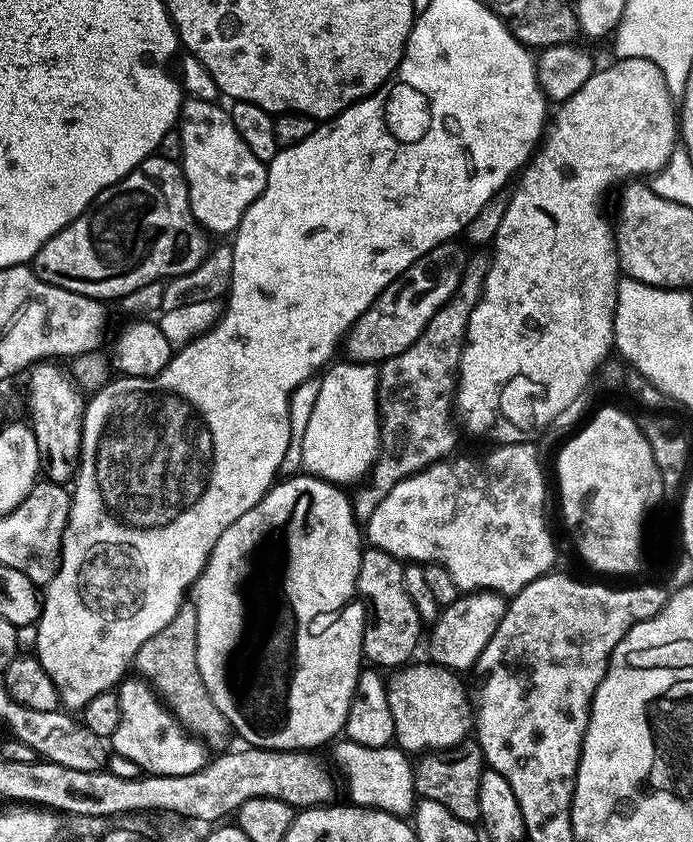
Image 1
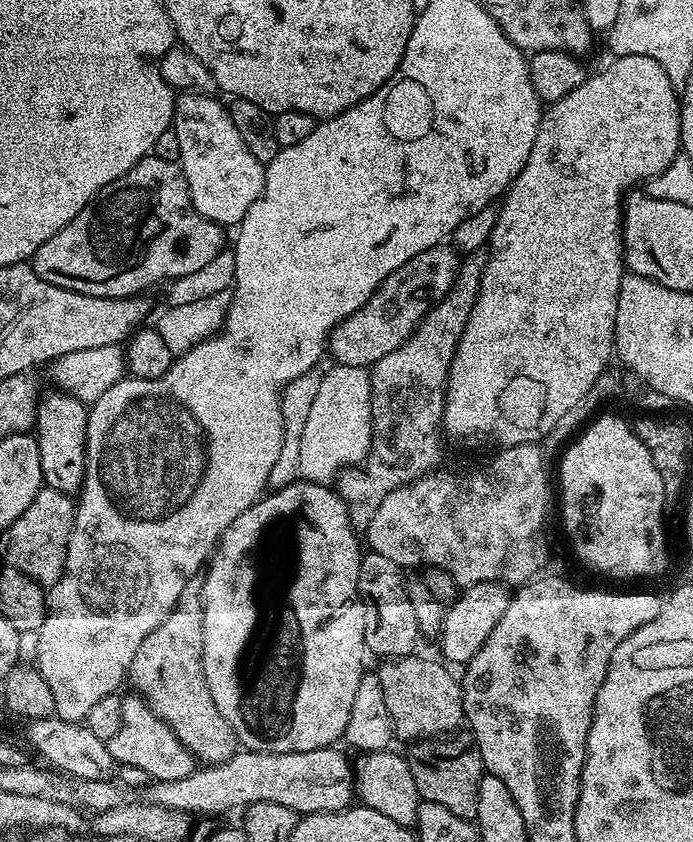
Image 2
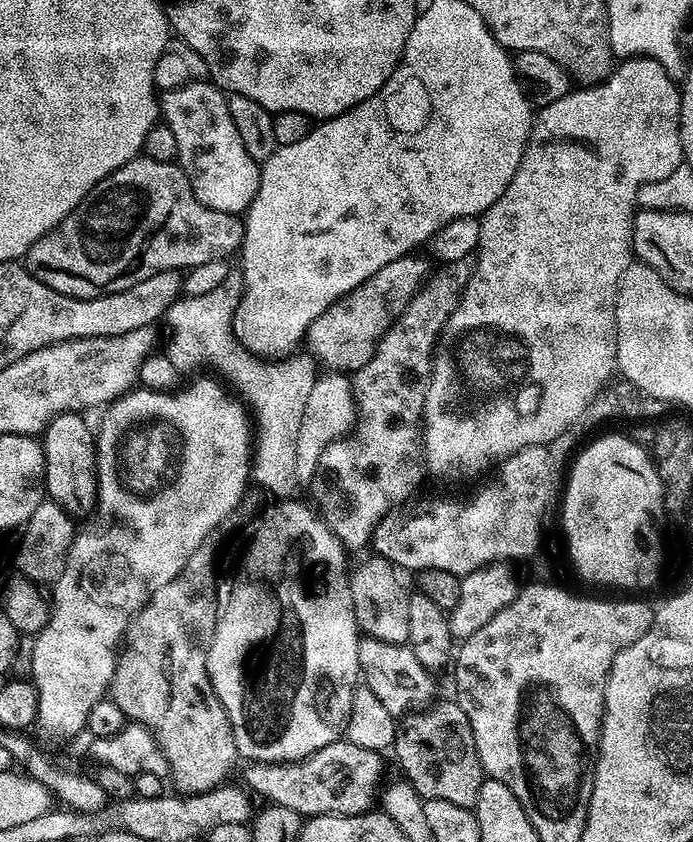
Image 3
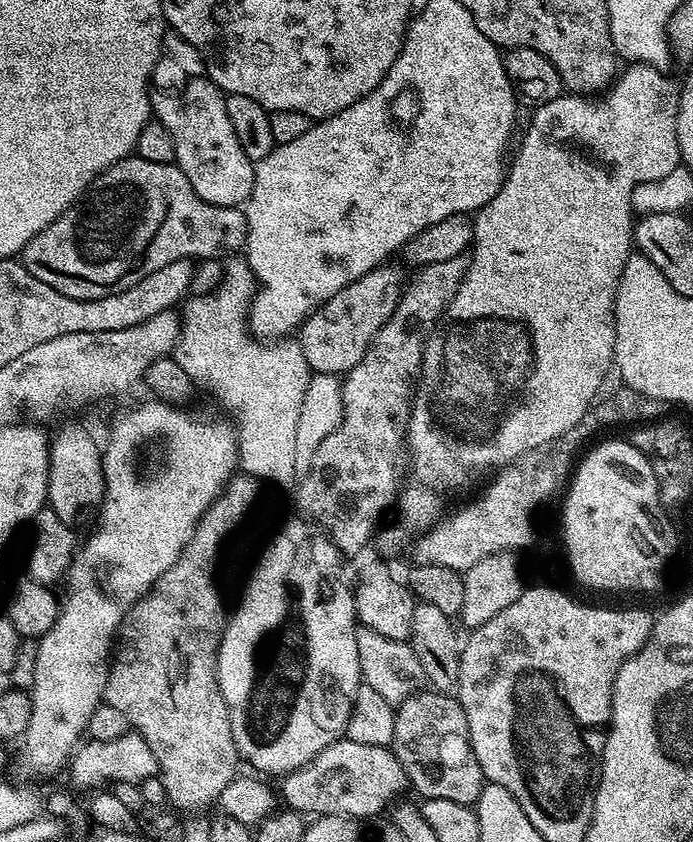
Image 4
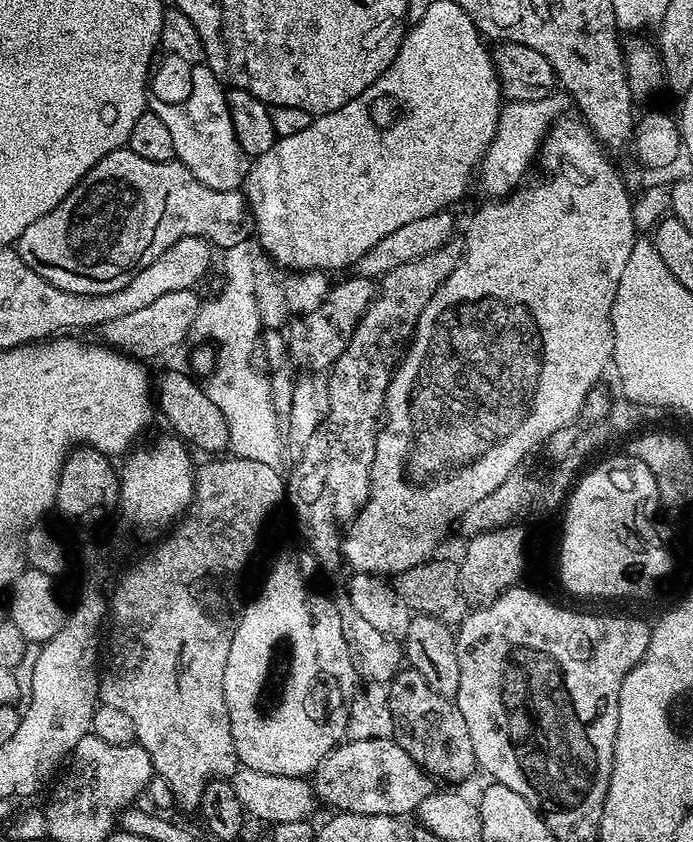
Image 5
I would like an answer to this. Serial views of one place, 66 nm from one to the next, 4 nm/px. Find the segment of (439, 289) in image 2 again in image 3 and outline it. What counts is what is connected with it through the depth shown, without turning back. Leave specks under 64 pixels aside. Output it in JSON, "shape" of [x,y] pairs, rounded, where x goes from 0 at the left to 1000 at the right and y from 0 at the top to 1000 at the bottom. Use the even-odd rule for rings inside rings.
{"shape":[[[612,302],[569,306],[569,311],[551,316],[545,325],[522,335],[522,340],[517,340],[505,349],[478,361],[444,388],[443,412],[450,412],[449,422],[469,438],[512,444],[522,435],[528,435],[528,430],[534,430],[534,425],[540,425],[540,416],[548,403],[569,387],[571,379],[583,372],[596,352],[619,331],[618,309],[606,303]]]}

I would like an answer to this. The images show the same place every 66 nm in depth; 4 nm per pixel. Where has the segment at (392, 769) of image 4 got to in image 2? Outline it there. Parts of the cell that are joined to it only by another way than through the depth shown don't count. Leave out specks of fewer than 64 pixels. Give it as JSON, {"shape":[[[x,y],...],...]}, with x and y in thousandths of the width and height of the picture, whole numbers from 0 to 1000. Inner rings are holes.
{"shape":[[[475,886],[460,888],[459,891],[442,891],[440,893],[361,893],[346,891],[326,905],[284,911],[274,920],[261,926],[227,925],[224,929],[216,929],[205,938],[205,950],[209,955],[227,955],[228,957],[240,957],[241,960],[255,960],[273,967],[284,967],[283,964],[329,964],[333,960],[351,962],[367,952],[403,952],[407,957],[418,957],[418,962],[424,962],[430,967],[443,967],[447,964],[494,964],[498,960],[504,958],[511,950],[511,907],[506,901],[502,904],[488,890],[489,887]]]}

